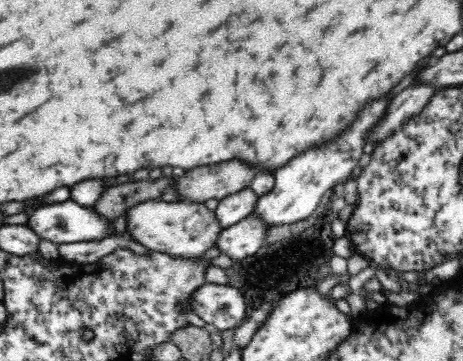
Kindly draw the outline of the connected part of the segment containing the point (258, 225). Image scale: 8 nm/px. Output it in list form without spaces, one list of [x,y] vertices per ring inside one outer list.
[[[251,214],[239,223],[223,229],[215,241],[215,247],[233,260],[245,259],[265,244],[268,228],[257,214]]]

